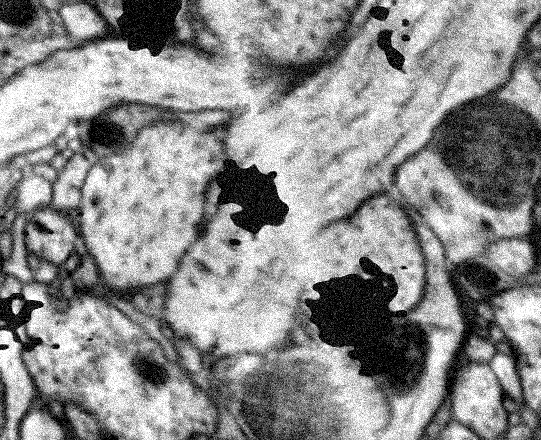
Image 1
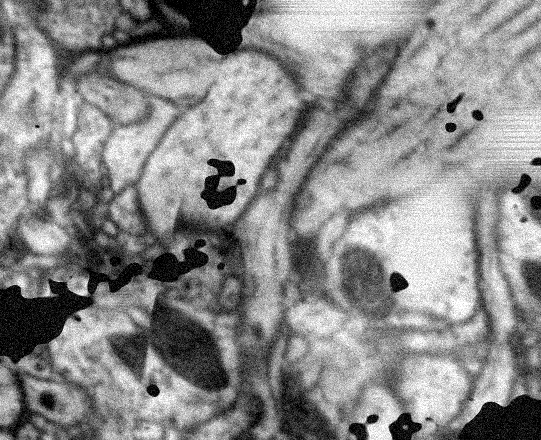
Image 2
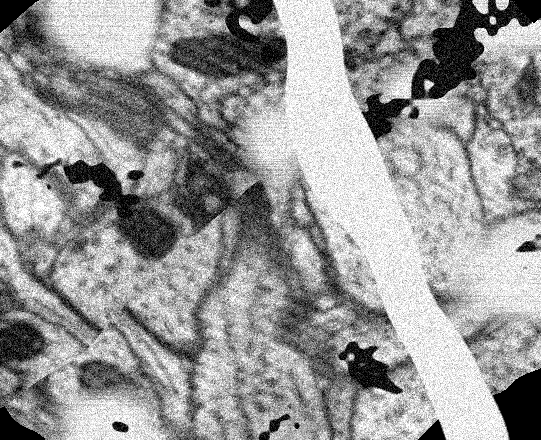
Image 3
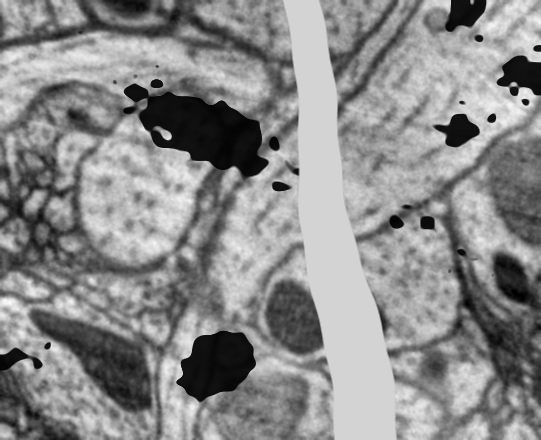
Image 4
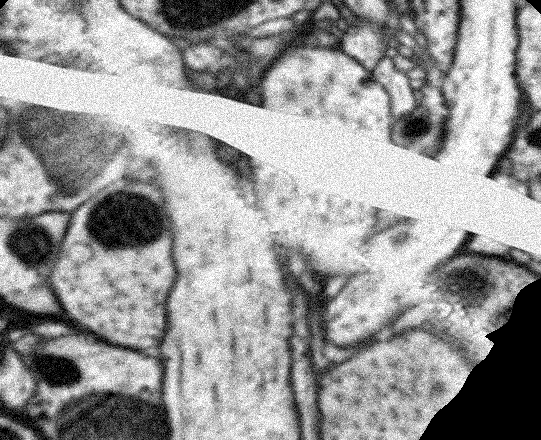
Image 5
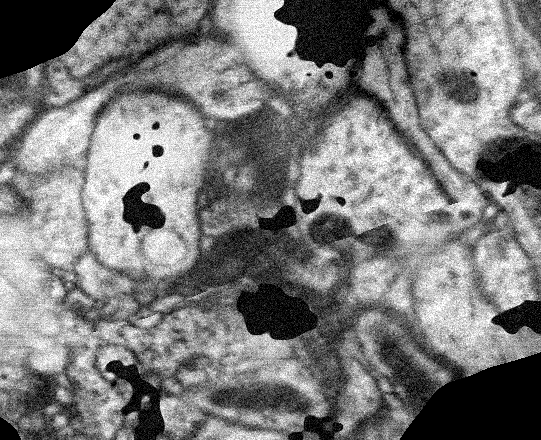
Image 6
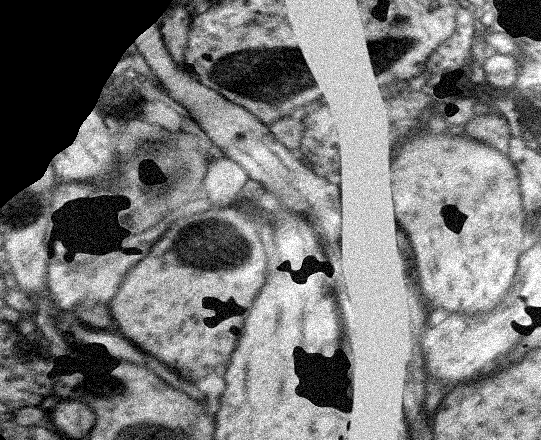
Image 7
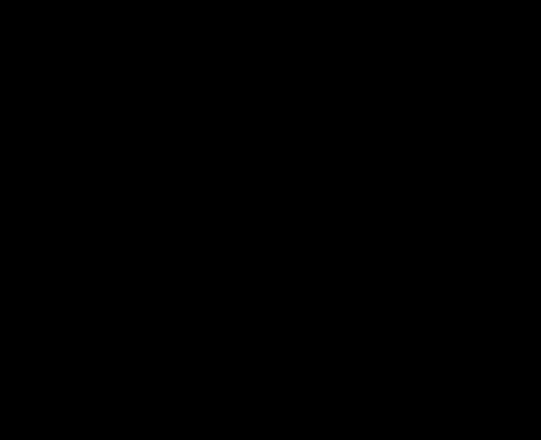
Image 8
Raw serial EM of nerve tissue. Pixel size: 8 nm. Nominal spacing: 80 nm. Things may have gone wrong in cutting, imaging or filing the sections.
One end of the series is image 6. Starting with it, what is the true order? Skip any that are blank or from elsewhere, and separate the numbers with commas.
6, 3, 2, 7, 4, 5, 1

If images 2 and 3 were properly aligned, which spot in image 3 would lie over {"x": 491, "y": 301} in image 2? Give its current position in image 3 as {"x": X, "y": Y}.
{"x": 49, "y": 296}

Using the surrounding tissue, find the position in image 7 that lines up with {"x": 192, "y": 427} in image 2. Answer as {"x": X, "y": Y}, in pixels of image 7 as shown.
{"x": 192, "y": 28}

